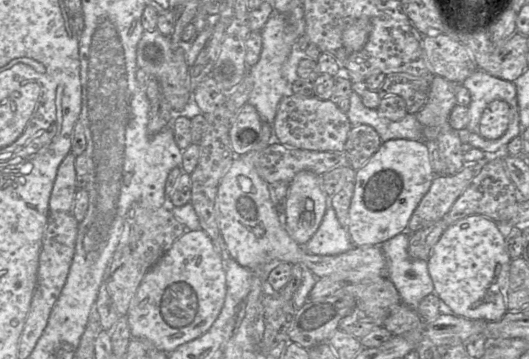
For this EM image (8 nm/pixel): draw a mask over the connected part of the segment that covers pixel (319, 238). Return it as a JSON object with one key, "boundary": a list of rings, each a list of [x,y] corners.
{"boundary":[[[328,206],[317,231],[304,245],[314,255],[338,255],[355,247],[349,238],[347,229],[339,223],[334,209]]]}

